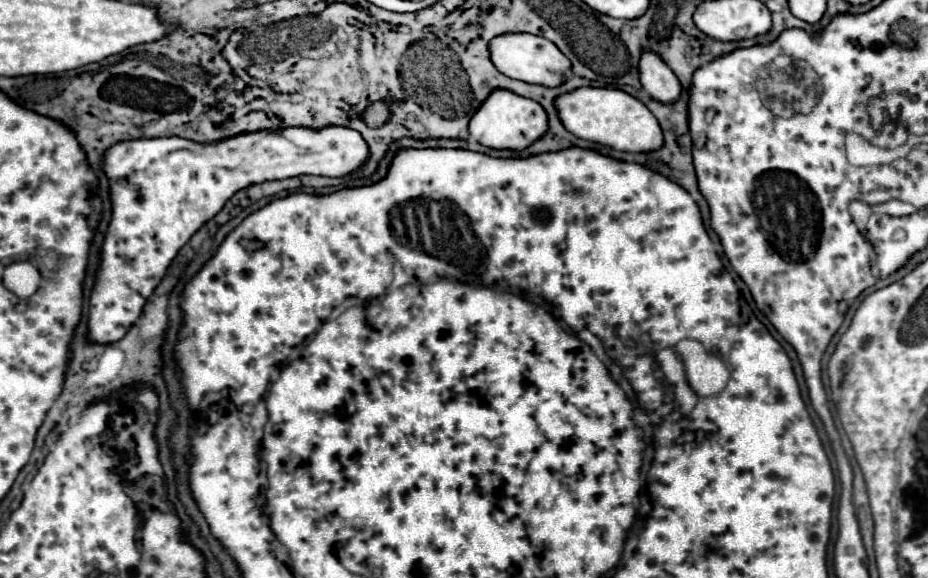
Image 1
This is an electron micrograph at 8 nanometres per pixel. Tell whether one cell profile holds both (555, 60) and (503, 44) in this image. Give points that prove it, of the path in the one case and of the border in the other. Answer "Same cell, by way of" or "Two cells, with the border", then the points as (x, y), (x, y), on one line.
Same cell, by way of (529, 57)

